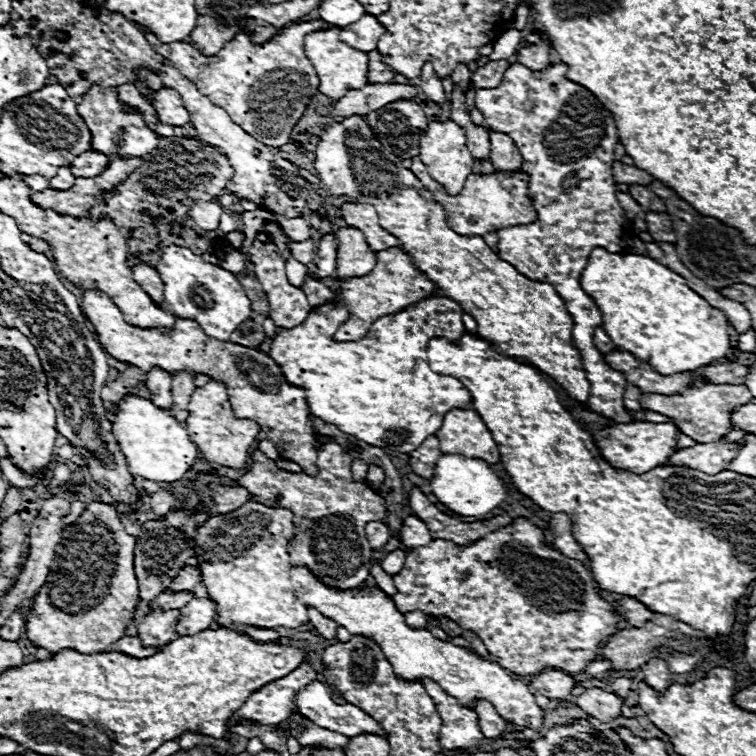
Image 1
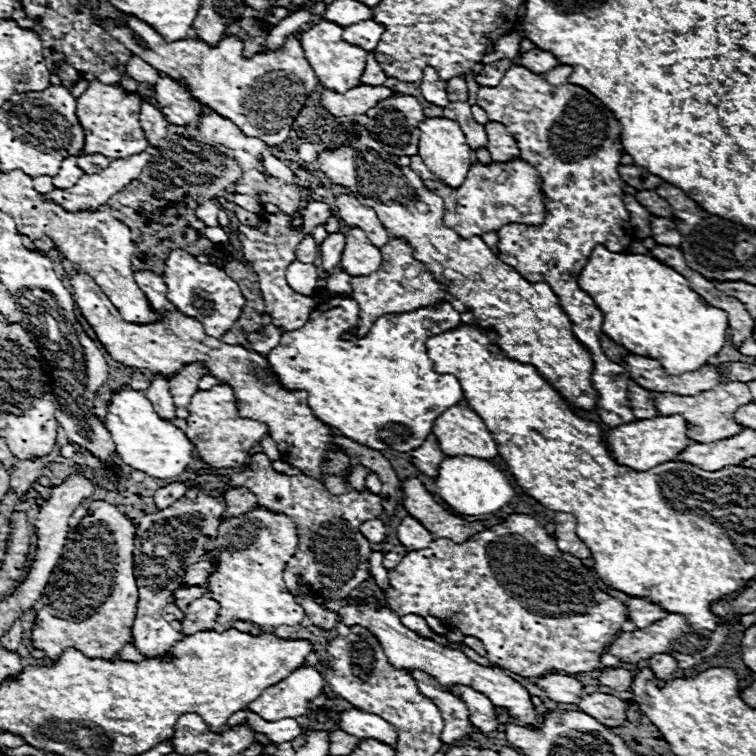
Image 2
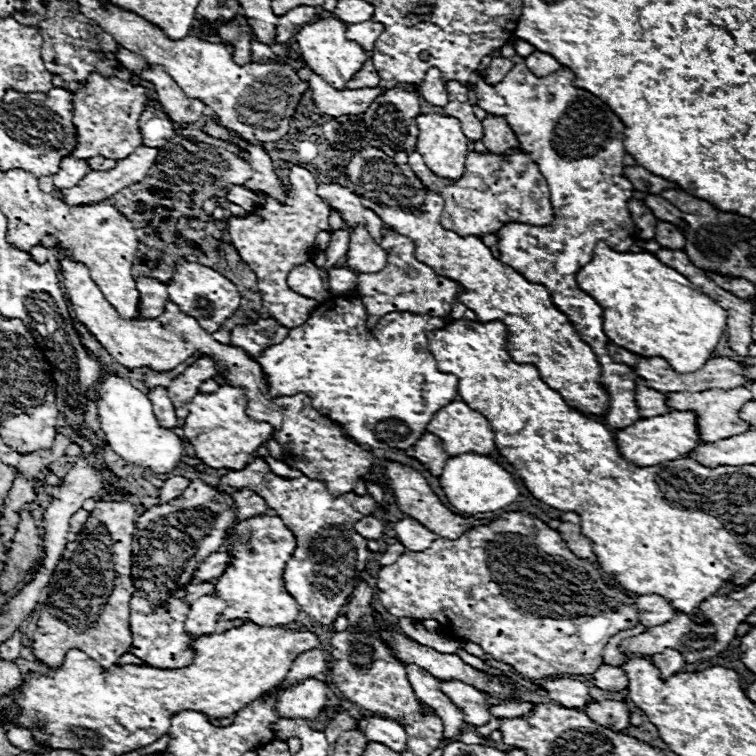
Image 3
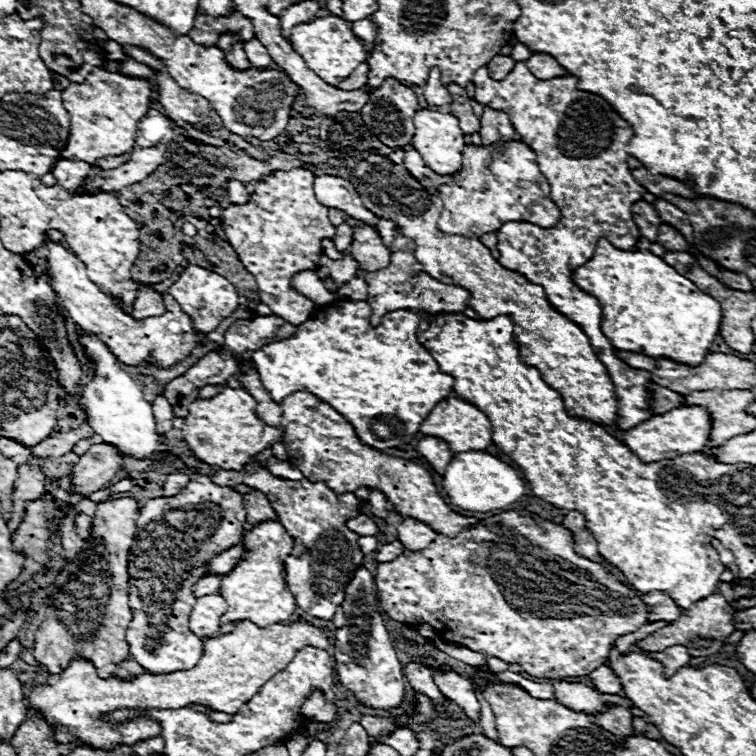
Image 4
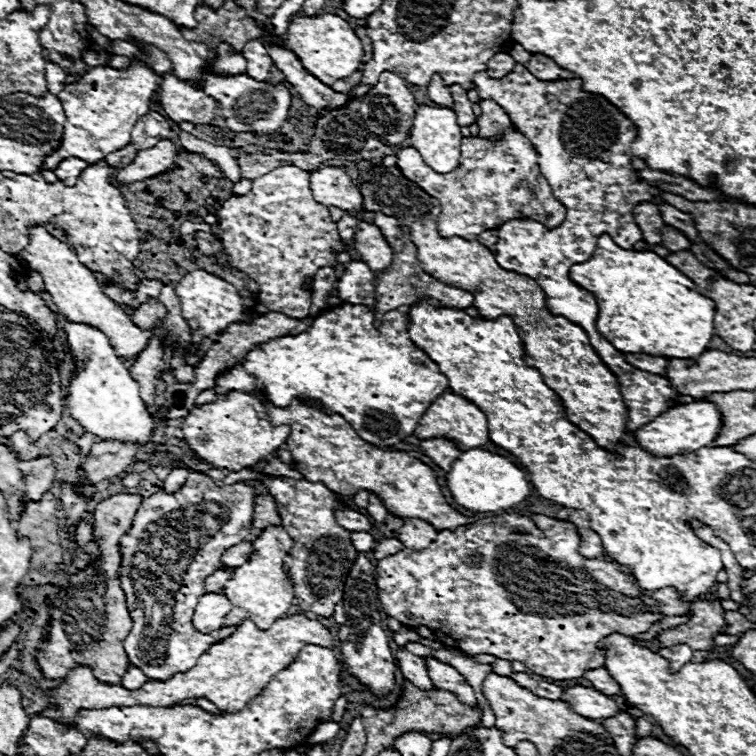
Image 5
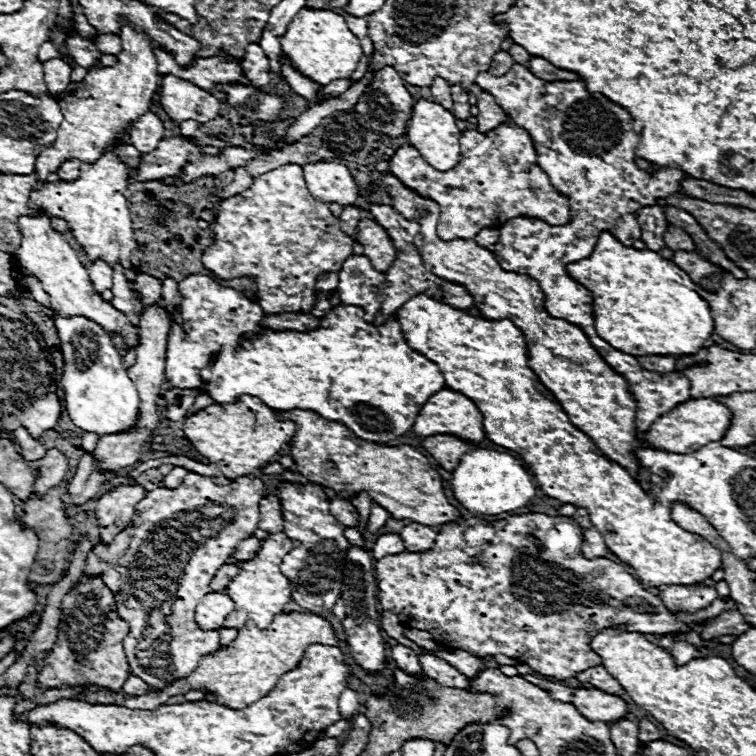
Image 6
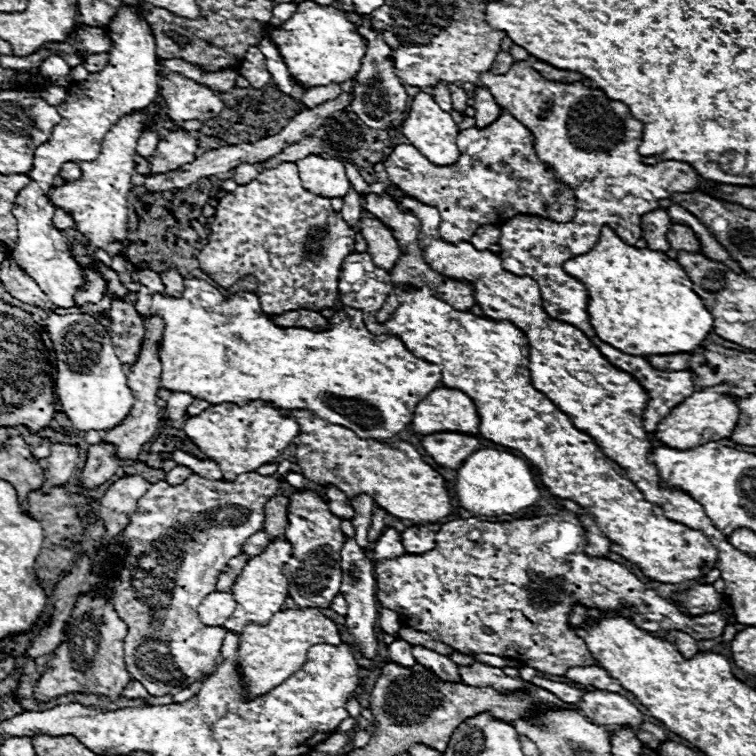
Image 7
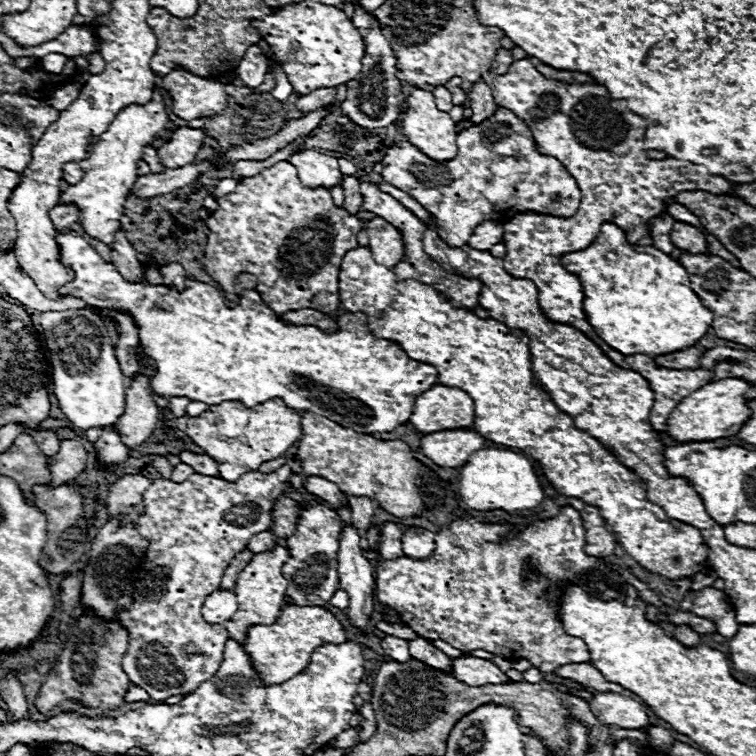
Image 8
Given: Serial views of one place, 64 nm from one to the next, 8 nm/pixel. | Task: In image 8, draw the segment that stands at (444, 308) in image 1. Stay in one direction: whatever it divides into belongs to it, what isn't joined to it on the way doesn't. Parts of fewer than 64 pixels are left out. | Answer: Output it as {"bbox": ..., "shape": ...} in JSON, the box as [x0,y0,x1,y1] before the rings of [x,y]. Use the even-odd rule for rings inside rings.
{"bbox":[56,232,438,434],"shape":[[[56,232],[60,260],[66,268],[74,270],[74,280],[64,284],[58,292],[62,296],[80,298],[86,306],[96,310],[108,310],[116,322],[116,312],[128,312],[138,328],[138,362],[144,358],[154,360],[156,374],[150,378],[150,388],[158,396],[186,396],[188,400],[204,404],[242,402],[244,406],[256,406],[270,398],[282,398],[286,406],[294,410],[308,410],[318,416],[326,416],[340,426],[352,428],[360,434],[390,432],[398,424],[406,422],[412,414],[414,398],[438,382],[434,366],[416,362],[390,340],[378,338],[368,330],[366,314],[346,312],[340,316],[340,330],[326,334],[316,326],[294,326],[282,322],[262,302],[256,290],[242,290],[242,298],[236,306],[228,306],[224,290],[198,280],[186,280],[186,288],[178,292],[166,284],[152,286],[148,282],[128,282],[116,270],[112,262],[106,262],[80,234]]]}

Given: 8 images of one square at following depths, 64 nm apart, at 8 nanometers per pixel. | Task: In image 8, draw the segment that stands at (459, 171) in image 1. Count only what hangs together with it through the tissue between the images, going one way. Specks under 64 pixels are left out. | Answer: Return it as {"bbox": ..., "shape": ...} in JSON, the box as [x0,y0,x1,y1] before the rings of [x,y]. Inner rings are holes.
{"bbox":[402,88,456,160],"shape":[[[414,88],[406,98],[406,104],[408,110],[402,120],[402,134],[410,140],[410,144],[414,144],[416,148],[420,148],[420,152],[434,160],[452,160],[456,156],[456,122],[452,122],[446,112],[436,108],[432,92]]]}

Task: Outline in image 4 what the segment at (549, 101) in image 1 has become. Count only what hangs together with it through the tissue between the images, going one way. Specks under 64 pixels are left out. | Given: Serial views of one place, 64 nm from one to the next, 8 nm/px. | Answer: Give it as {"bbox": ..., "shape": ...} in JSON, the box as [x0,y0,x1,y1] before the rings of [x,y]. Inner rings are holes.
{"bbox":[472,62,654,430],"shape":[[[516,62],[514,70],[504,80],[492,80],[488,76],[487,66],[483,66],[476,71],[472,82],[476,86],[476,102],[506,112],[510,116],[514,130],[534,150],[540,172],[546,176],[550,184],[550,196],[562,212],[562,220],[554,228],[542,228],[530,222],[506,222],[496,232],[498,236],[496,248],[500,252],[498,262],[506,264],[506,268],[514,268],[514,272],[522,272],[522,276],[526,276],[528,280],[542,284],[542,288],[546,288],[546,296],[550,296],[550,304],[554,304],[558,312],[574,320],[574,324],[578,324],[586,332],[586,336],[590,336],[590,344],[594,352],[598,352],[602,364],[606,364],[606,370],[610,372],[614,380],[614,388],[618,392],[618,428],[630,430],[636,424],[646,422],[654,416],[650,412],[650,390],[648,390],[648,386],[654,384],[654,380],[648,372],[638,372],[630,368],[626,362],[622,362],[618,356],[614,356],[610,340],[606,340],[606,336],[600,332],[600,318],[602,318],[600,302],[592,294],[584,292],[574,284],[572,270],[592,258],[596,242],[600,238],[608,238],[620,250],[632,250],[640,240],[640,230],[632,220],[630,208],[634,202],[642,200],[644,194],[648,192],[630,176],[630,168],[626,164],[628,152],[624,150],[624,146],[630,140],[632,128],[602,96],[578,90],[576,76],[538,80],[522,62]]]}

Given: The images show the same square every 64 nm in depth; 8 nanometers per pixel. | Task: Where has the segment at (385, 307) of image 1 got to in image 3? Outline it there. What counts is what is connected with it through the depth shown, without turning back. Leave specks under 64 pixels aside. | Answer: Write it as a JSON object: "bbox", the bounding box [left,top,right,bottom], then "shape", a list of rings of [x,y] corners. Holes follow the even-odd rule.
{"bbox":[358,224,462,328],"shape":[[[384,224],[380,246],[388,254],[400,254],[400,256],[388,256],[386,268],[376,272],[376,276],[358,276],[358,290],[360,290],[358,298],[366,306],[368,328],[374,328],[380,316],[390,312],[414,312],[414,314],[430,314],[430,316],[448,316],[452,312],[458,294],[462,294],[460,284],[454,284],[452,280],[442,280],[442,276],[434,276],[434,272],[426,268],[426,264],[414,258],[414,242],[406,240],[406,236],[398,236],[386,224]]]}

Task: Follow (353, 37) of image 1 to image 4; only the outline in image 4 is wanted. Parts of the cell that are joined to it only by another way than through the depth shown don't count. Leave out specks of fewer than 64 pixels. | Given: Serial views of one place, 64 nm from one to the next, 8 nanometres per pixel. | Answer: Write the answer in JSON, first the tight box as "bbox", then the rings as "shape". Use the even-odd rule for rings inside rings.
{"bbox":[352,18,376,52],"shape":[[[364,18],[364,20],[358,20],[358,22],[352,22],[352,32],[364,42],[366,50],[370,52],[372,42],[374,42],[374,34],[376,34],[376,26],[372,24],[372,20]]]}

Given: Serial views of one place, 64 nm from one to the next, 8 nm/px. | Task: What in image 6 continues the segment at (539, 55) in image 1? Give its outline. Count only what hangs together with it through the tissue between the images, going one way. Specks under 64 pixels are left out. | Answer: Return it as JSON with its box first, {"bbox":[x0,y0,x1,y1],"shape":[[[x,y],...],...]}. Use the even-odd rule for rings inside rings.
{"bbox":[528,56,580,82],"shape":[[[532,56],[532,60],[528,62],[528,68],[530,68],[538,78],[548,80],[548,82],[556,82],[556,80],[580,80],[580,76],[576,76],[574,72],[560,70],[560,68],[552,66],[548,60],[538,58],[538,56]]]}

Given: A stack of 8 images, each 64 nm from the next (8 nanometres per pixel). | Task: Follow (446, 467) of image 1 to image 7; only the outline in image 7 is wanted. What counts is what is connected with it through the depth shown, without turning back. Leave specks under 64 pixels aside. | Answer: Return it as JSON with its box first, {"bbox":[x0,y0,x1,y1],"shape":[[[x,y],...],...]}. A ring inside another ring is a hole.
{"bbox":[456,448,540,516],"shape":[[[494,448],[476,450],[472,456],[464,460],[464,464],[458,468],[456,494],[462,508],[486,516],[514,514],[522,508],[532,506],[540,498],[540,490],[534,482],[532,470],[526,464],[526,460]]]}

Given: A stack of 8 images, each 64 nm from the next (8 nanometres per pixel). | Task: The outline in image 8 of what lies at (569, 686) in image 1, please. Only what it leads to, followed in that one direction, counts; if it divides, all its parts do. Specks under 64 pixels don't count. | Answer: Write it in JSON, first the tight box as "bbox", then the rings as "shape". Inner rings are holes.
{"bbox":[590,692,652,730],"shape":[[[598,692],[590,700],[590,708],[594,716],[608,726],[618,728],[630,728],[630,730],[648,730],[652,726],[652,720],[642,704],[638,704],[632,698],[624,698],[620,694],[604,694]]]}

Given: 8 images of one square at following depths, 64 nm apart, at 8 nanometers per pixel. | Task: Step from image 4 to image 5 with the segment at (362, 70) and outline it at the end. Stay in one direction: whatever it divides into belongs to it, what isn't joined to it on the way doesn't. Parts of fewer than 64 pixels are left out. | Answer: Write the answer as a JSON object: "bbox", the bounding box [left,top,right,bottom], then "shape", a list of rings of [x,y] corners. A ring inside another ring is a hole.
{"bbox":[330,72,362,92],"shape":[[[354,72],[354,74],[348,76],[346,80],[334,82],[330,88],[334,88],[334,92],[350,92],[356,84],[360,84],[360,78],[362,78],[362,72]]]}

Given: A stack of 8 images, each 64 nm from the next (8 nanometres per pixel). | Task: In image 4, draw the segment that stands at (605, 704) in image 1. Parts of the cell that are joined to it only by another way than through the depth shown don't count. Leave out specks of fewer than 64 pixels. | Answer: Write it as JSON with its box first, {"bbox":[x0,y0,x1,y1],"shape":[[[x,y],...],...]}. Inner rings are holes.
{"bbox":[592,706,632,744],"shape":[[[612,706],[610,712],[592,716],[592,722],[600,724],[604,730],[612,732],[616,736],[616,740],[620,740],[622,744],[624,744],[624,740],[628,740],[632,736],[632,714],[622,706]]]}

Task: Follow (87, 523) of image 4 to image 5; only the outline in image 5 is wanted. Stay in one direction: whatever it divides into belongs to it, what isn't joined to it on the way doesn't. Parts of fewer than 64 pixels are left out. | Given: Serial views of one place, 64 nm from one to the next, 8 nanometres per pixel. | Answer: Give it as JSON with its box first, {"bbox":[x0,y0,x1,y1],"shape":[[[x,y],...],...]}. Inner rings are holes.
{"bbox":[76,524,94,548],"shape":[[[80,524],[78,530],[76,530],[76,546],[82,548],[82,546],[86,546],[92,540],[94,540],[92,538],[92,528],[88,524]]]}

